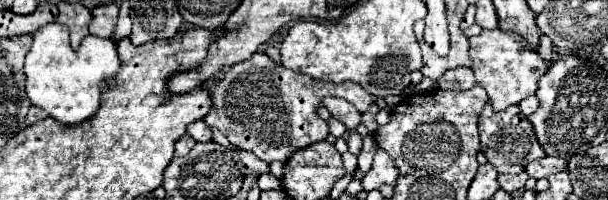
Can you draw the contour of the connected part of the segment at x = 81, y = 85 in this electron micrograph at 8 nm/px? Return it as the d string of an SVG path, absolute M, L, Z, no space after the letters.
M51 22L33 32L33 46L25 56L25 90L31 104L45 110L57 122L81 124L97 114L101 90L113 82L119 70L121 62L113 40L89 34L79 50L71 50L67 28L59 22Z

